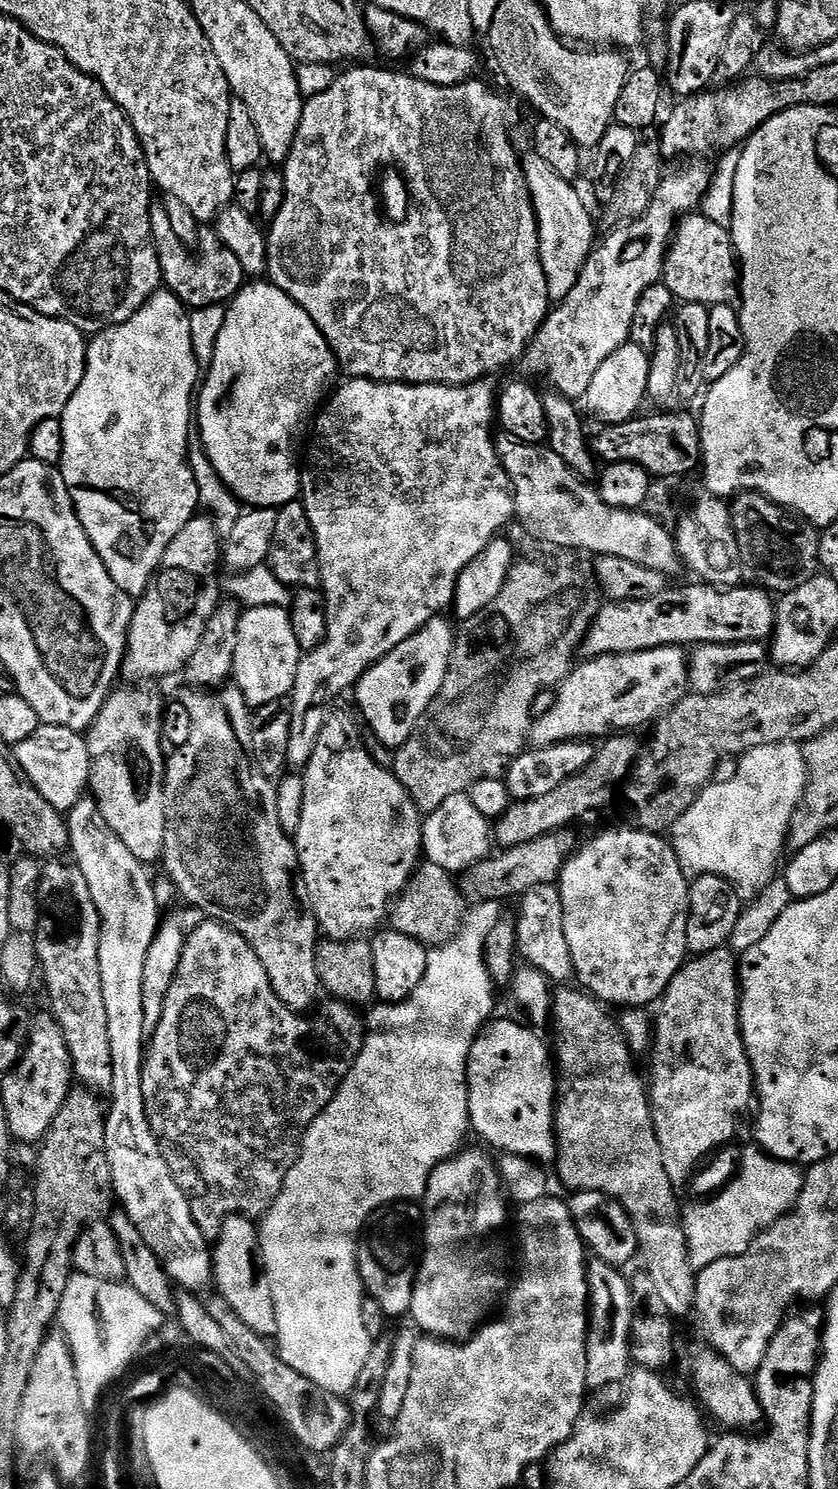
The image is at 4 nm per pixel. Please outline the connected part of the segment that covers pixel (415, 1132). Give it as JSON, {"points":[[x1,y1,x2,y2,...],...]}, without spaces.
{"points":[[497,900,469,907,464,917,464,923,461,924,454,939,447,940,444,944,433,947,429,951,426,974,422,978,422,982,418,982,418,986,410,994,410,998,397,1004,380,1002,371,1009,373,1012,366,1016,366,1024,369,1029,376,1028,376,1032,369,1031,365,1035,362,1050,355,1053,348,1072,344,1075,344,1080,340,1083,340,1088,334,1094,332,1101,324,1107,322,1114,318,1114,318,1118,314,1118,314,1122,308,1128,299,1158,294,1162,290,1174,286,1174,278,1198,268,1207,258,1224,260,1257,264,1259,264,1273,268,1275,270,1282,276,1321,278,1322,278,1330,274,1337,275,1343,278,1345,278,1355,282,1358,282,1362,286,1362,286,1366,294,1366,294,1370,298,1370,298,1374,306,1374,306,1378,310,1378,310,1382,314,1382,322,1390,341,1398,347,1397,354,1390,354,1382,358,1382,358,1373,362,1371,362,1365,370,1355,374,1339,373,1333,368,1333,368,1324,364,1321,366,1293,364,1283,360,1280,360,1267,356,1261,358,1237,364,1231,364,1223,368,1221,368,1216,374,1214,379,1208,386,1208,390,1204,401,1202,423,1201,430,1182,430,1174,434,1174,434,1170,439,1164,452,1159,457,1152,461,1151,465,1147,464,1139,470,1136,468,1055,477,1036,494,1016,492,1011,496,1008,496,988,492,985,492,976,504,986,511,985,512,975,518,967,516,917,512,914,500,916,500,908,502,908,501,903]]}

